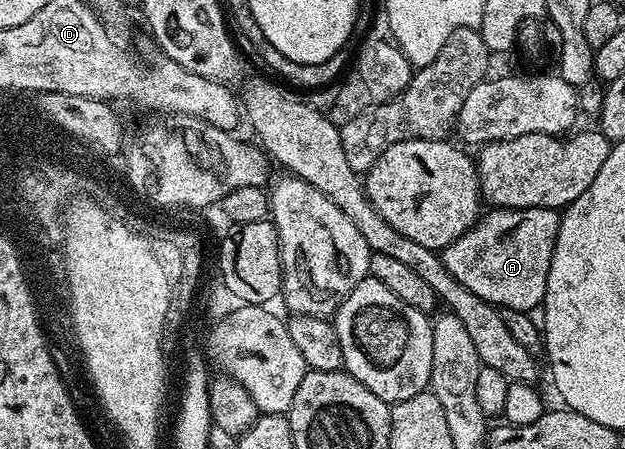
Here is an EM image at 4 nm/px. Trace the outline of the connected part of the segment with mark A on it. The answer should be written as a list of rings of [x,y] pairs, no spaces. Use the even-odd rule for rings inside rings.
[[[490,208],[474,227],[465,230],[452,244],[440,251],[444,268],[480,300],[502,310],[528,311],[545,303],[548,268],[556,248],[559,211],[548,208],[503,210]]]

